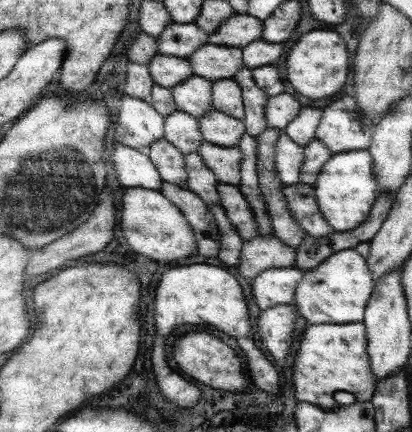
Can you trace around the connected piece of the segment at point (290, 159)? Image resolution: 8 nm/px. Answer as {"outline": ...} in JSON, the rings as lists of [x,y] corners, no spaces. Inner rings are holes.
{"outline":[[[281,133],[275,143],[275,170],[285,186],[299,182],[303,159],[303,148]]]}

